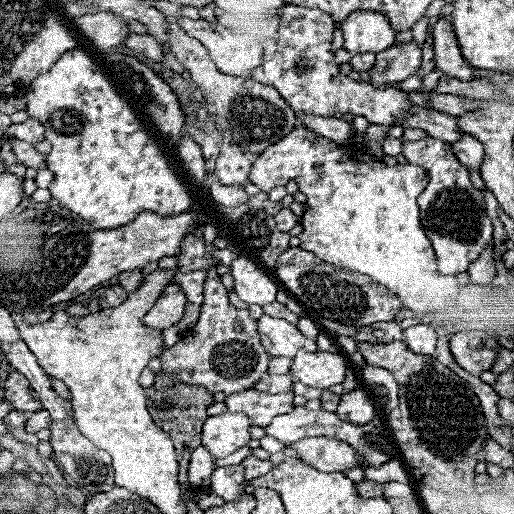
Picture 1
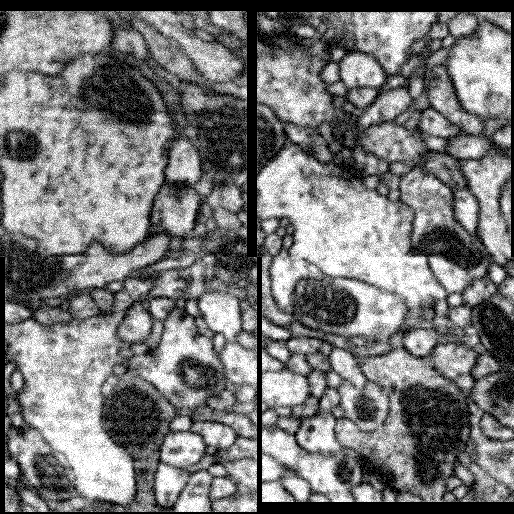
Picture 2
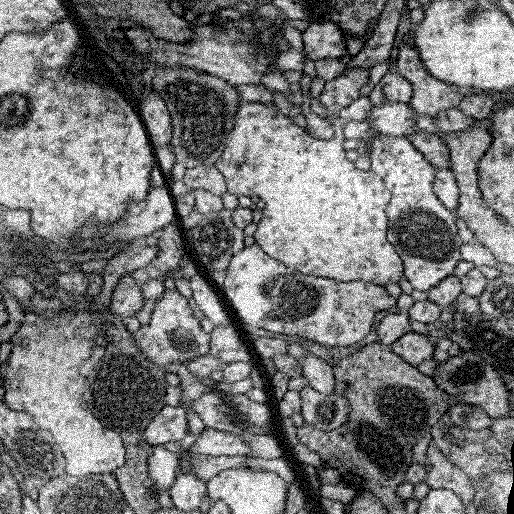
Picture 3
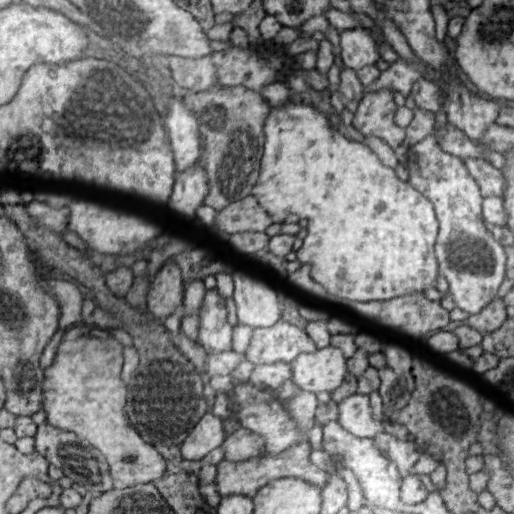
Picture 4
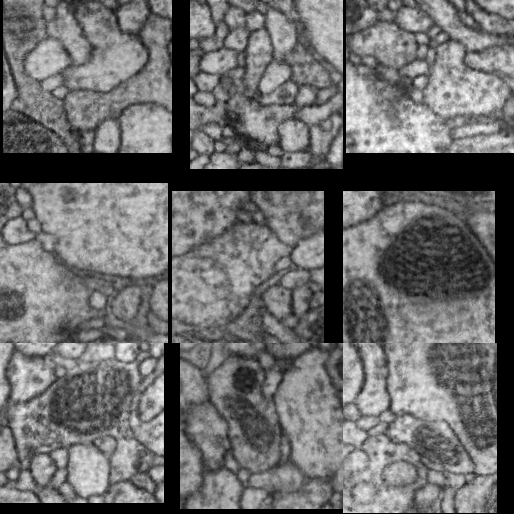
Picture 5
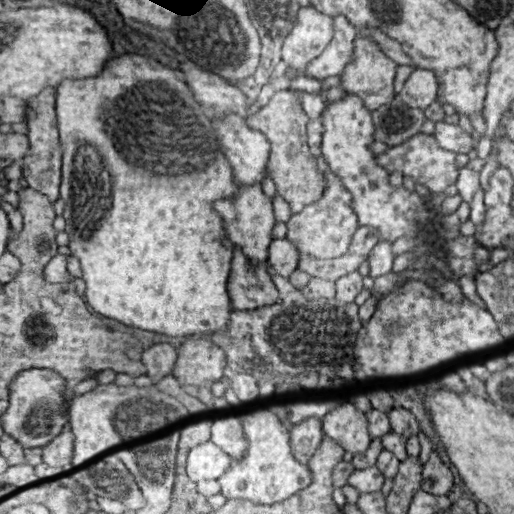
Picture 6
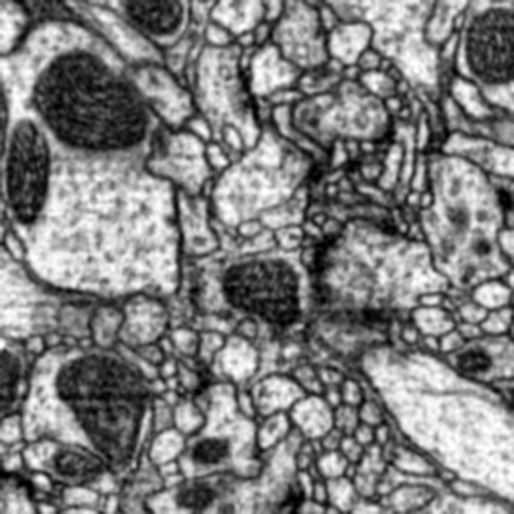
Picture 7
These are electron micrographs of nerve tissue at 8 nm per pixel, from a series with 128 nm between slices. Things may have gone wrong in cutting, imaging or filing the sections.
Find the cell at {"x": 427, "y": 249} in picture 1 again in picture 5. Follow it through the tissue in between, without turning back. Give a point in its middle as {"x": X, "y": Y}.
{"x": 403, "y": 143}

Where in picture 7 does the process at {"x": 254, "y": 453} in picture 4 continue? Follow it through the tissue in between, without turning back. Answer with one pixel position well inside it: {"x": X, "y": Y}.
{"x": 187, "y": 418}

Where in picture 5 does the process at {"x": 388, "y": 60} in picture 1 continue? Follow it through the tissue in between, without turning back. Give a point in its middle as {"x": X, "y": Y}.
{"x": 385, "y": 41}

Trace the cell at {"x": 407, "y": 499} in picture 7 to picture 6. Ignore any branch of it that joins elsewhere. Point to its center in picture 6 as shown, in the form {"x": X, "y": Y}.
{"x": 463, "y": 513}

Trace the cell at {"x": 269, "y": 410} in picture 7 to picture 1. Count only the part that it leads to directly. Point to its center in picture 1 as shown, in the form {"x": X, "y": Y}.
{"x": 282, "y": 338}

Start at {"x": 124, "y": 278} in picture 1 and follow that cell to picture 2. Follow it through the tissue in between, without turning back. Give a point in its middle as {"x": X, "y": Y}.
{"x": 105, "y": 300}

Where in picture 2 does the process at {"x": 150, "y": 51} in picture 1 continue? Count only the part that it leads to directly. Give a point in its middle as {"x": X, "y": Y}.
{"x": 125, "y": 40}

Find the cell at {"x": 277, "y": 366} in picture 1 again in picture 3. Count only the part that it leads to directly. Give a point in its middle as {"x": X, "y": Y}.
{"x": 233, "y": 372}

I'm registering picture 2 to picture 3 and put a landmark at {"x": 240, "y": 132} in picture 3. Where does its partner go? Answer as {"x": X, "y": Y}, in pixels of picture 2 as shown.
{"x": 271, "y": 162}

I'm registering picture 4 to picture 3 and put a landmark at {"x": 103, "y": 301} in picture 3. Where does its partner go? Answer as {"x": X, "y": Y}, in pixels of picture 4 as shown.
{"x": 143, "y": 299}

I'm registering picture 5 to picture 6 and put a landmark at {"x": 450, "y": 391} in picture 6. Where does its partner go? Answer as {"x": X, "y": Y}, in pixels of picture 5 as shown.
{"x": 251, "y": 340}

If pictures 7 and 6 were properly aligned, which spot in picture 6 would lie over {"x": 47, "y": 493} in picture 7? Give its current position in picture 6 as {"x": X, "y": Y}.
{"x": 80, "y": 504}

